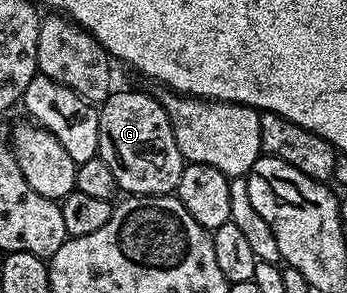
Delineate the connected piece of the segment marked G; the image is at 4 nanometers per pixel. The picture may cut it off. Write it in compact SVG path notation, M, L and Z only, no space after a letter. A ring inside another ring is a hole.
M114 89L109 99L100 103L99 148L97 153L111 168L118 187L129 196L146 194L172 195L179 184L179 176L187 165L175 144L173 129L167 112L156 97L141 90Z

